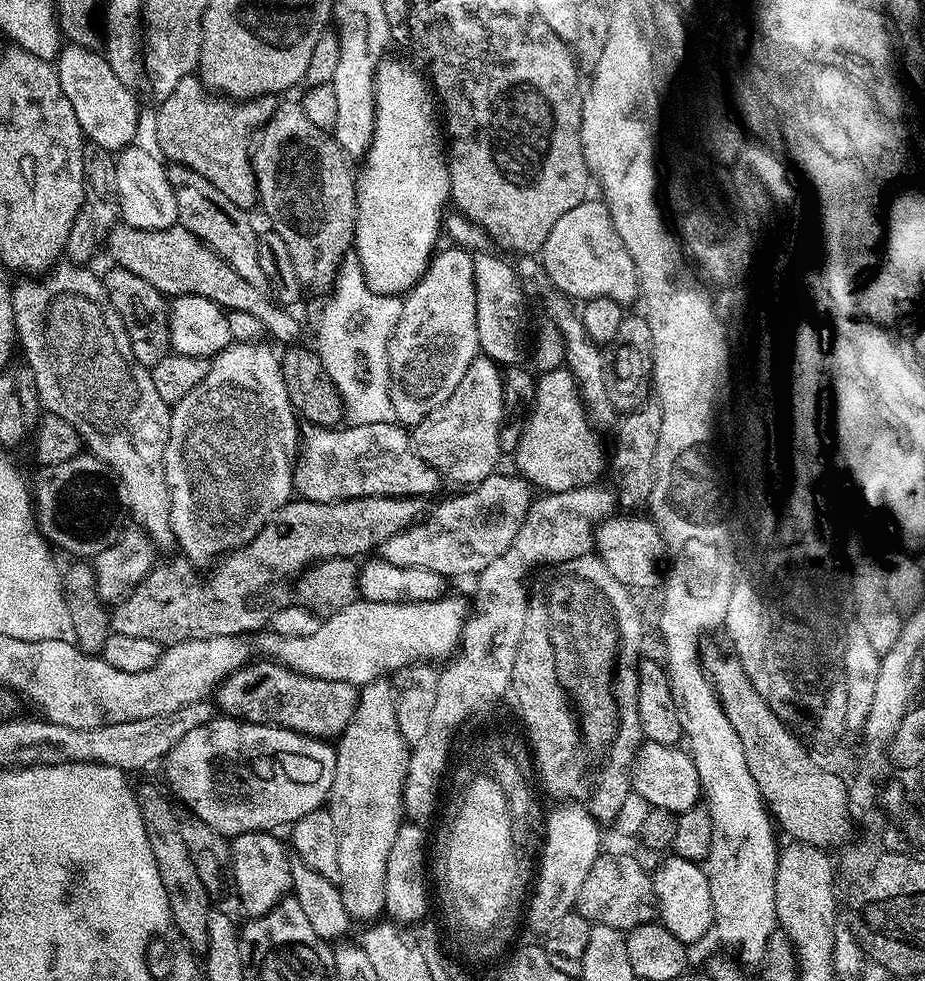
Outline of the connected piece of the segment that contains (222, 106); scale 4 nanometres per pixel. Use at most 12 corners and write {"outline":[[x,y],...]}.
{"outline":[[187,76],[157,107],[165,161],[258,204],[250,141],[275,95],[243,102]]}

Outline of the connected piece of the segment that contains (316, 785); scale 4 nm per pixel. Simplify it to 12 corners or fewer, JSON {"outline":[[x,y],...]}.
{"outline":[[213,718],[167,791],[225,838],[321,811],[329,741]]}

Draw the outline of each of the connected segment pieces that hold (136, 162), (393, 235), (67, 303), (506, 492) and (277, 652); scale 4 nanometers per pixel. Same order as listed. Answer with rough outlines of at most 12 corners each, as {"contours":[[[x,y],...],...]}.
{"contours":[[[155,151],[115,157],[120,220],[157,232],[177,223],[168,171]],[[381,59],[354,176],[371,292],[419,282],[450,200],[429,81]],[[101,277],[12,288],[43,411],[108,466],[131,523],[176,544],[172,410]],[[487,476],[380,545],[379,559],[476,578],[534,499]],[[469,601],[370,602],[261,657],[357,686],[459,649]]]}

